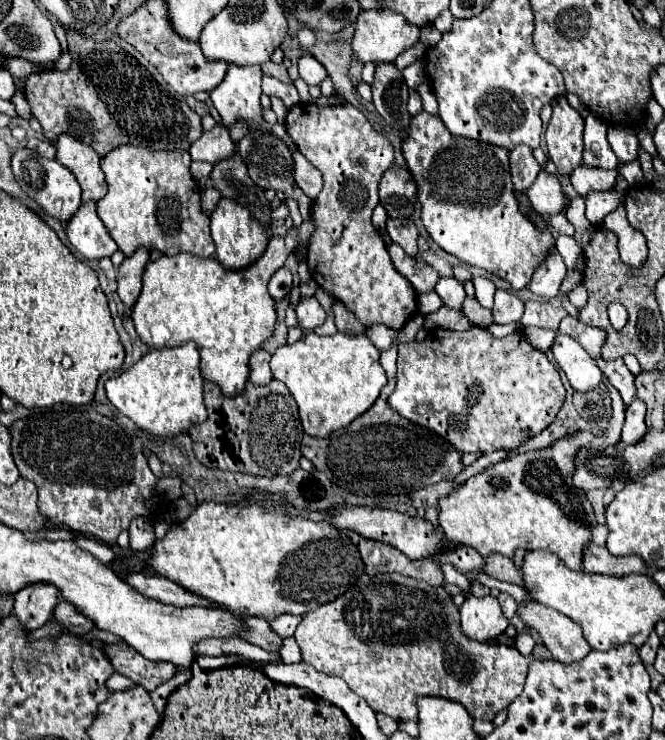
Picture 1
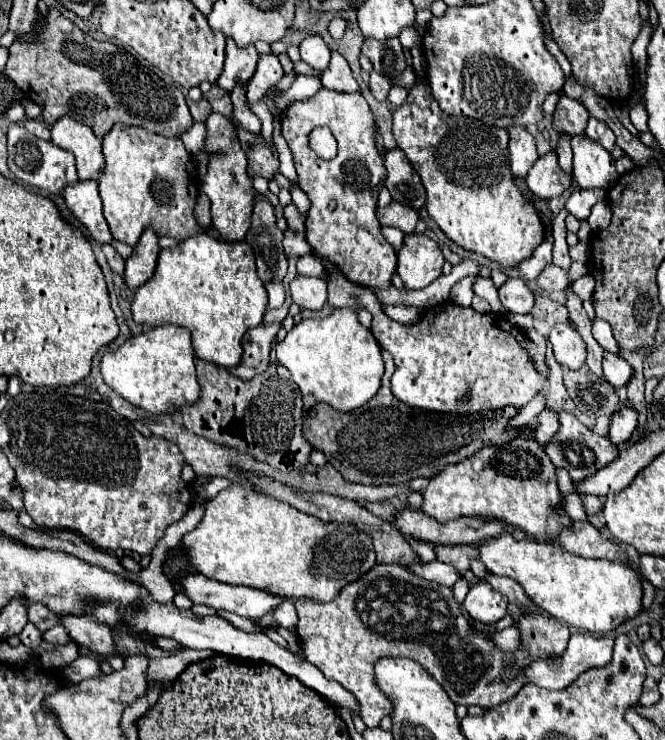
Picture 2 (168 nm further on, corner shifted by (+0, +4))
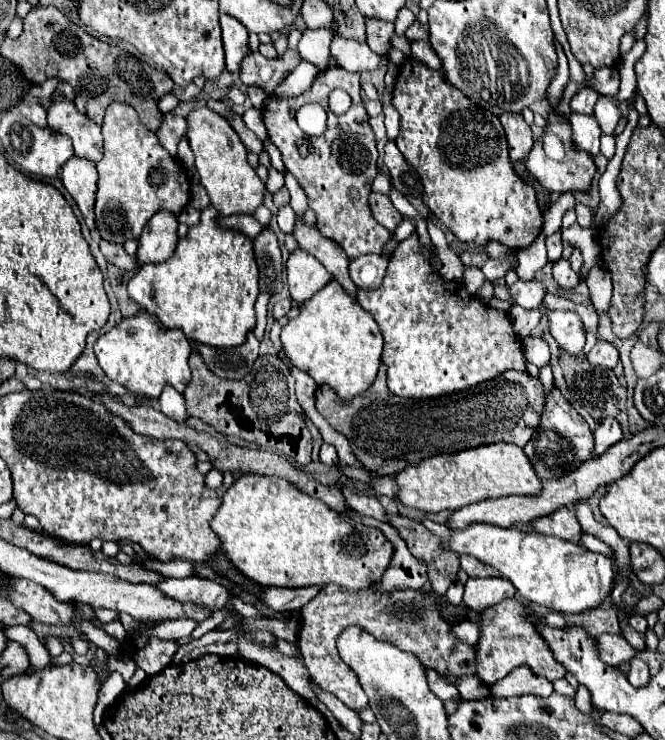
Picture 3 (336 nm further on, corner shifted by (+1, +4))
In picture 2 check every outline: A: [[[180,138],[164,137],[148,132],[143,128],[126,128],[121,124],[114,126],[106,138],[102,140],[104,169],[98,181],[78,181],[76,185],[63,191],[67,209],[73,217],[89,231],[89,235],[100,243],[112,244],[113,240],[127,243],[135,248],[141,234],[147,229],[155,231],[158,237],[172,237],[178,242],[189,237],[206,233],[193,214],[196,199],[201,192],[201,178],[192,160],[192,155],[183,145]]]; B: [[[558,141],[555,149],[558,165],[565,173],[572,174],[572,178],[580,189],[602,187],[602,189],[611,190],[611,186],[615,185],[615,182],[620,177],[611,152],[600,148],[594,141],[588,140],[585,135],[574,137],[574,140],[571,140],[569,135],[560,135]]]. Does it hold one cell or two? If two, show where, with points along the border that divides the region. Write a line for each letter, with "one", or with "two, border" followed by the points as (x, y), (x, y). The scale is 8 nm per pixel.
A: two, border (98, 182), (97, 190), (101, 200), (102, 214), (114, 239)
B: two, border (571, 140), (571, 157), (572, 173)

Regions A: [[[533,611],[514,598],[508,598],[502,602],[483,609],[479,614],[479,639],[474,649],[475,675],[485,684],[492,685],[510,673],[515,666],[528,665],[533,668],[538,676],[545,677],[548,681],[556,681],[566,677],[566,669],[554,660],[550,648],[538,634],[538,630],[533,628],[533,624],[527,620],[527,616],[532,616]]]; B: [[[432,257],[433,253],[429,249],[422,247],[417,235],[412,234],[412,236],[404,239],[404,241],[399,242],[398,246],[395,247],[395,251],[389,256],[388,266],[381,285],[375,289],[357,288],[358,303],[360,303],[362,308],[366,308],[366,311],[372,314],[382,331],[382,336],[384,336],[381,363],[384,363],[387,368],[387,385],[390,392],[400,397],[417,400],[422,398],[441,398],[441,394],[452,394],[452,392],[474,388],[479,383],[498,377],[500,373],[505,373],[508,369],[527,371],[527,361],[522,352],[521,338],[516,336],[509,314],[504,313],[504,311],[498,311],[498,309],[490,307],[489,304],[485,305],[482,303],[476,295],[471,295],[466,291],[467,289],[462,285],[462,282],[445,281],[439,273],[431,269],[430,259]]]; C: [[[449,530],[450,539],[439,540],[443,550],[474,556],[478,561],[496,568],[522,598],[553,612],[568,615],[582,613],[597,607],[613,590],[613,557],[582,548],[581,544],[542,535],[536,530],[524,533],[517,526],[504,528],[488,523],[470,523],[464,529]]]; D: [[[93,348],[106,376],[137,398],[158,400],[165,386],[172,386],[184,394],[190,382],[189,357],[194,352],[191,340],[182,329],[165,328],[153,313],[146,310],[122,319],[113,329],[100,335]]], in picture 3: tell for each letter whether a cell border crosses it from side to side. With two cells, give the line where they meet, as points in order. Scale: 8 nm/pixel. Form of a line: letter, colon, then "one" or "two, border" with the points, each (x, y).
A: one
B: one
C: one
D: one

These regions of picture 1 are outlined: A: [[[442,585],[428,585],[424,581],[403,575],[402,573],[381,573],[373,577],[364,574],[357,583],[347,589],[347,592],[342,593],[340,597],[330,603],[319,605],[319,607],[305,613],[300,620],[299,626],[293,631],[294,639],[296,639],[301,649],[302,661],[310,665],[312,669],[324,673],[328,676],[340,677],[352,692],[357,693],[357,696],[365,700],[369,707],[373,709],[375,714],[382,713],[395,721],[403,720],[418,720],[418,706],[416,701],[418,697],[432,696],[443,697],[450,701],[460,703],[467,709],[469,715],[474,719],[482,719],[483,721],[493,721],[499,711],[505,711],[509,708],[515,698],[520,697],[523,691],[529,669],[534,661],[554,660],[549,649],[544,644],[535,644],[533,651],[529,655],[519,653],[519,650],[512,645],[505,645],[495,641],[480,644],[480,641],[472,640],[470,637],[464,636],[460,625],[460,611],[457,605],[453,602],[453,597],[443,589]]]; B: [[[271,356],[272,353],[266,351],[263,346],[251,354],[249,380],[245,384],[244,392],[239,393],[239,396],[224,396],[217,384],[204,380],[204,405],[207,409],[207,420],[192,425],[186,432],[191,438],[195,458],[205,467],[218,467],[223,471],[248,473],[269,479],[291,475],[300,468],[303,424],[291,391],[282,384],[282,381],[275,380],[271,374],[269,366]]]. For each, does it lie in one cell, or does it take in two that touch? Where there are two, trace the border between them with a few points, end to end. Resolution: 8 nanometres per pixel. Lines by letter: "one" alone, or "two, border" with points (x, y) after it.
A: one
B: two, border (273, 377), (264, 385), (255, 385), (252, 382), (248, 382)

